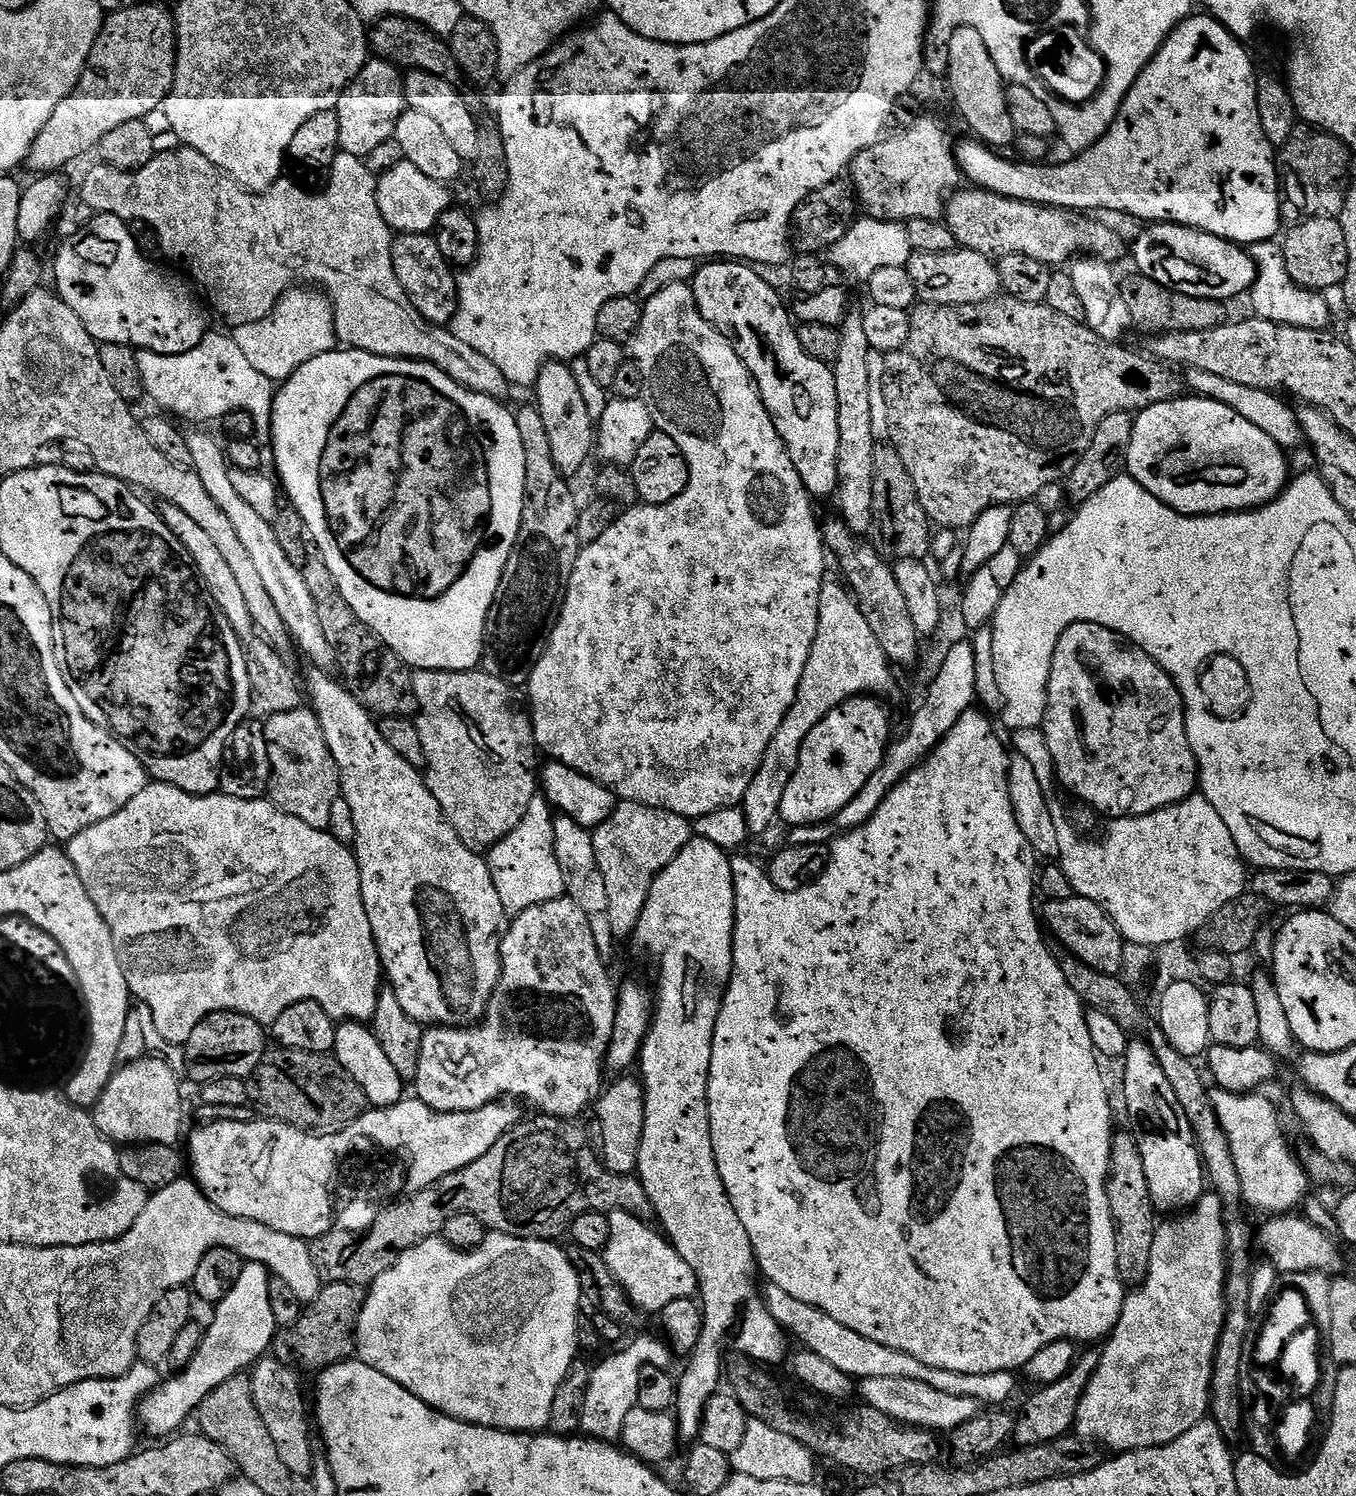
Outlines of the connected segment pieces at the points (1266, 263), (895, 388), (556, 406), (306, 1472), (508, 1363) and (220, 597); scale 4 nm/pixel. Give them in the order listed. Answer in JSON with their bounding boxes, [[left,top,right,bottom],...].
[[1250,240,1332,331],[883,294,1186,530],[534,362,597,478],[251,1359,318,1478],[356,1232,582,1434],[158,503,254,641]]

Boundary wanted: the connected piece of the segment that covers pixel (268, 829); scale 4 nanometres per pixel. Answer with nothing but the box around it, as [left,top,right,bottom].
[66,782,382,1046]

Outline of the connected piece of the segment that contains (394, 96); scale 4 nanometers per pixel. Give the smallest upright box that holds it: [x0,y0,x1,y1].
[334,58,407,158]

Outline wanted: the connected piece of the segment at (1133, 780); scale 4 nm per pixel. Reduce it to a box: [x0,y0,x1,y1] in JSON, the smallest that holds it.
[1042,624,1198,818]

